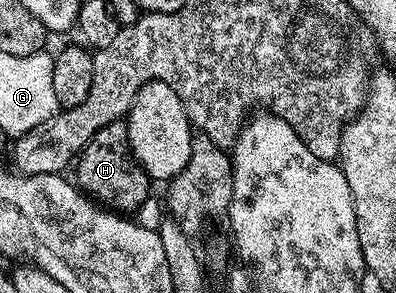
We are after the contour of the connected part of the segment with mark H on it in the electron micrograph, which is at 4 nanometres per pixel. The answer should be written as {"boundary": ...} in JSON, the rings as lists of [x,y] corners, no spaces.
{"boundary":[[[125,121],[103,125],[103,129],[99,129],[99,133],[95,133],[91,141],[87,141],[87,145],[76,160],[76,167],[76,186],[98,204],[117,213],[136,213],[143,205],[143,201],[151,197],[151,180],[132,153],[128,125]]]}

